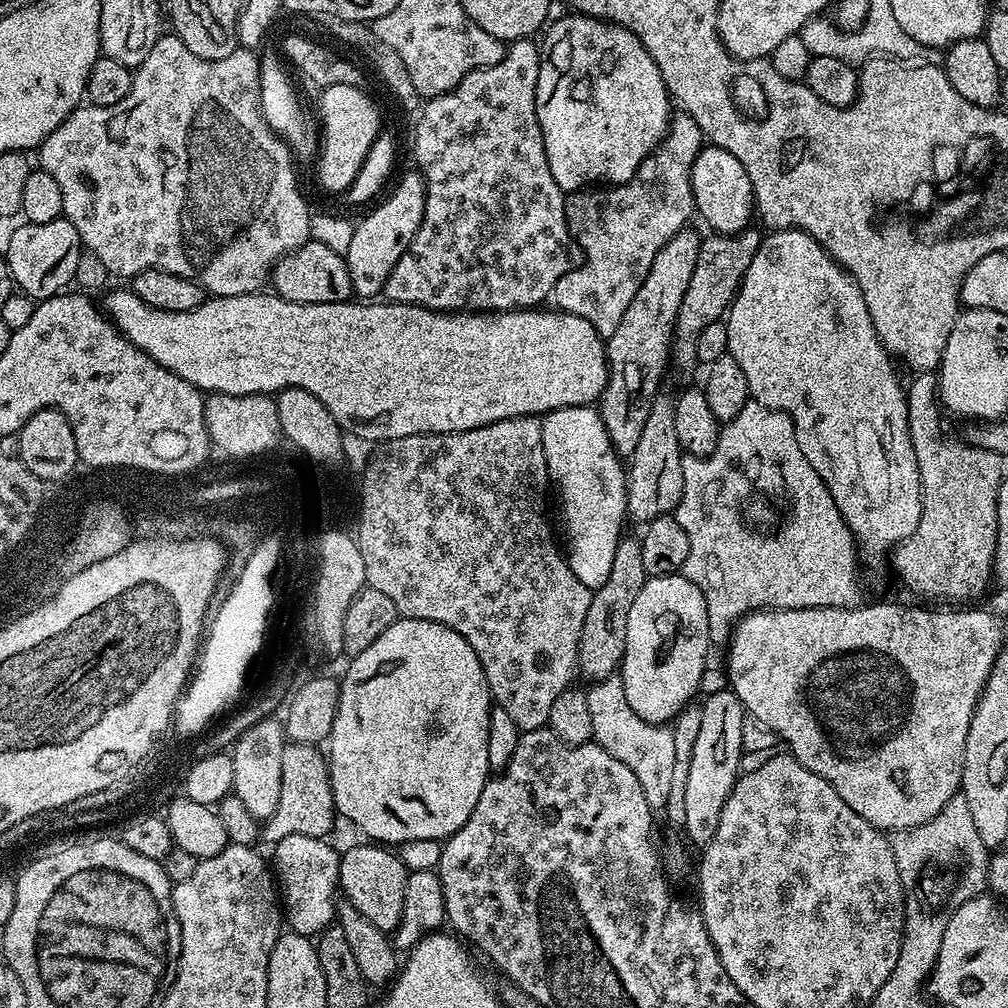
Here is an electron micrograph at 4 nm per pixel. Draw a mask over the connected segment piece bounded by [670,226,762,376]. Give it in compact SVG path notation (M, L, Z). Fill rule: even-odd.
M749 226L742 232L735 232L733 236L708 234L701 239L694 278L690 278L690 286L686 286L686 298L682 298L682 306L678 306L678 318L672 331L670 368L678 375L688 376L698 368L698 334L702 334L702 330L706 330L710 322L721 319L736 299L736 293L740 290L754 254L758 254L762 239L761 229L755 227Z

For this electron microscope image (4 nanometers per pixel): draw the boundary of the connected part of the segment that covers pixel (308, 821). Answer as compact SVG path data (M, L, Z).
M285 743L282 750L282 794L278 794L278 810L263 821L263 843L273 846L292 834L324 838L335 820L338 820L338 813L332 797L332 778L328 775L325 753L311 744Z

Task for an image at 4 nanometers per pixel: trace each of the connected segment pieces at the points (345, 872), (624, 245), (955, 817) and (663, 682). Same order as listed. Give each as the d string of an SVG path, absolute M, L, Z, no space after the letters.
M363 842L364 844L356 844L353 848L343 849L340 858L340 877L339 891L342 893L343 899L354 902L354 906L369 922L374 922L374 926L378 926L378 930L389 934L395 933L398 922L402 918L402 902L406 894L406 882L410 871L409 865L406 866L398 857L395 851L389 850L384 846L377 846L372 842Z
M677 111L663 142L641 162L632 180L611 186L589 186L565 199L568 233L584 252L584 265L556 283L555 307L586 318L602 338L618 330L626 306L650 274L654 254L674 238L694 216L692 167L706 141L698 122Z
M956 792L946 806L930 822L913 828L897 828L888 836L890 846L894 850L894 862L898 862L898 874L905 889L912 890L917 887L923 870L927 864L937 864L944 868L951 860L961 860L964 863L964 873L960 881L954 884L954 898L956 904L965 904L975 896L983 896L989 891L988 886L988 862L990 849L982 842L976 829L974 818L966 803L966 794Z
M683 574L648 576L627 619L624 657L618 669L630 710L646 722L667 725L692 699L708 664L708 603Z

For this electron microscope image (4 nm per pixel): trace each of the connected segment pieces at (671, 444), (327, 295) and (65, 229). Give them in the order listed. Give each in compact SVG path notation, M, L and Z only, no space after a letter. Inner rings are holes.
M658 394L650 406L650 415L642 426L642 438L638 438L638 446L626 464L628 481L628 515L639 526L647 526L651 520L659 516L675 513L682 498L682 462L685 453L680 451L678 433L674 426L674 410L676 396Z
M311 238L273 266L270 284L276 287L275 295L295 304L339 304L351 301L354 296L347 259Z
M69 220L27 223L14 230L6 255L13 285L37 302L58 296L75 281L81 251L80 235Z

